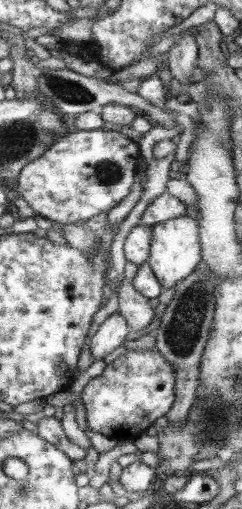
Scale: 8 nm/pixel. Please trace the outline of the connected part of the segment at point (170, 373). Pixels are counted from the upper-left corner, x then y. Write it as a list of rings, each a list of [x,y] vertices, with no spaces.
[[[152,349],[130,350],[121,354],[115,361],[107,364],[102,374],[90,380],[84,388],[82,401],[86,409],[86,421],[90,431],[100,433],[117,441],[134,440],[153,426],[158,418],[166,417],[177,400],[175,385],[177,384],[176,371],[170,360],[158,351]]]

